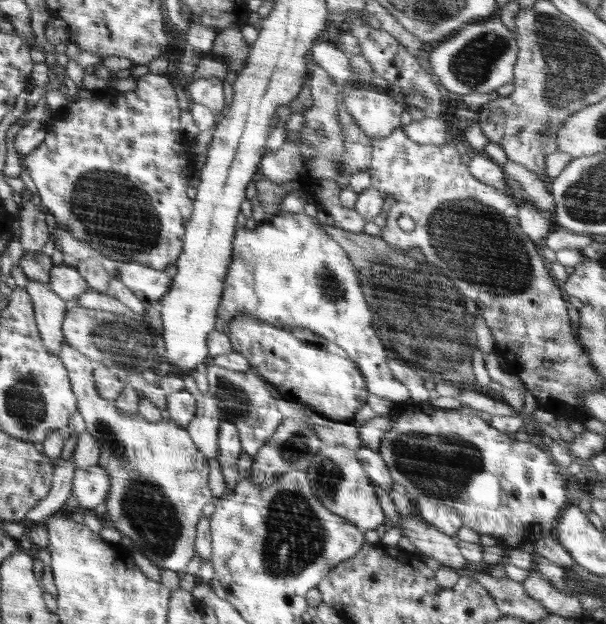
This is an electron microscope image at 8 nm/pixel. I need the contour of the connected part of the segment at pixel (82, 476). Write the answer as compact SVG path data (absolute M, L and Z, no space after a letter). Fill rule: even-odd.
M98 464L86 469L76 469L72 482L71 495L78 500L82 511L94 510L110 493L108 472Z

